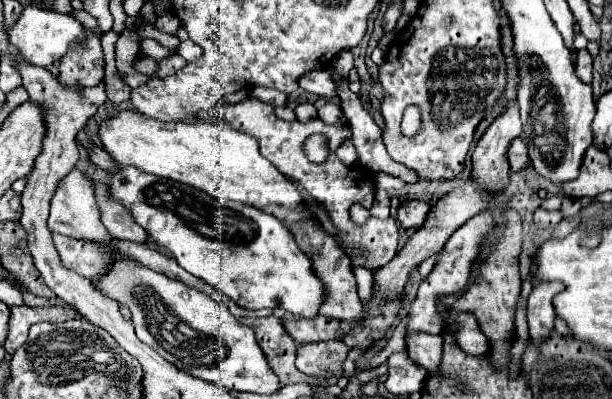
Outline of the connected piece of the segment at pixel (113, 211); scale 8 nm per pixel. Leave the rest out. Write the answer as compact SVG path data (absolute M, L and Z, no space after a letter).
M92 180L94 192L96 192L96 204L100 208L102 224L106 230L120 240L136 240L136 242L146 242L146 232L132 220L132 214L122 206L116 204L116 200L108 200L108 186L104 182Z

